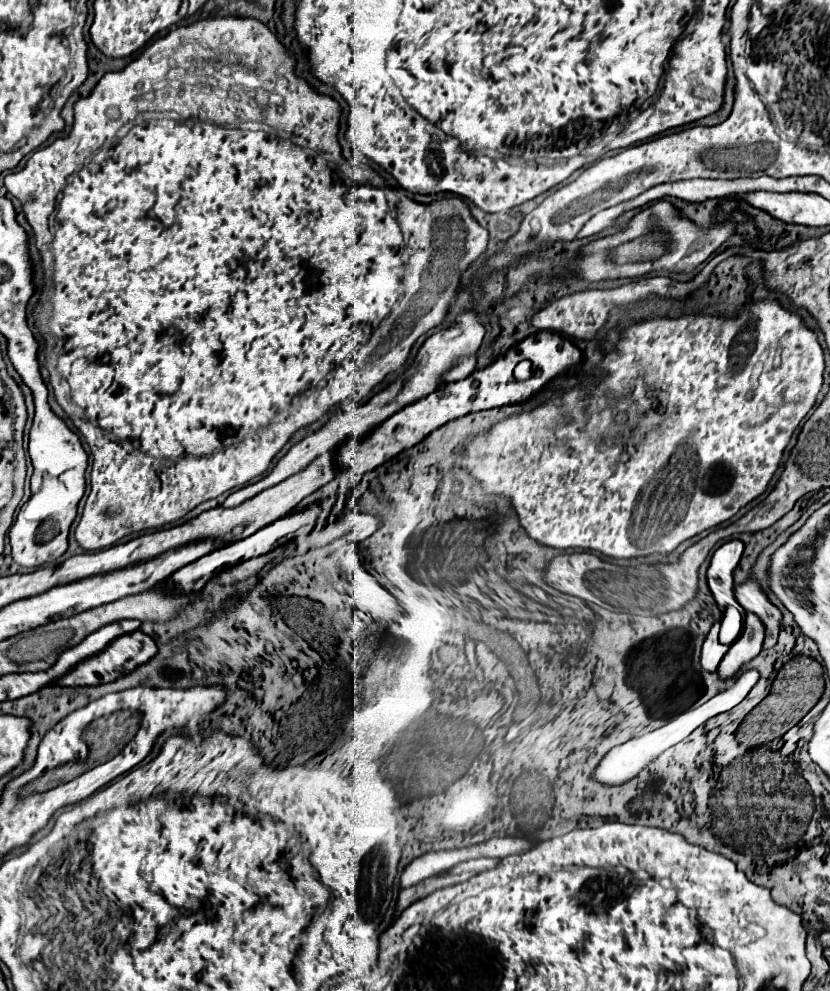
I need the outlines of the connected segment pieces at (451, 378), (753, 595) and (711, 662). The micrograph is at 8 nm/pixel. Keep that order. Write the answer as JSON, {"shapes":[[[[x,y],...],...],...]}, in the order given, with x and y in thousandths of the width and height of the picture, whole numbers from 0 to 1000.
{"shapes":[[[[569,357],[569,359],[554,363],[554,367],[547,369],[542,375],[537,375],[537,377],[535,377],[535,383],[537,383],[537,385],[549,385],[549,383],[554,383],[554,381],[561,381],[564,377],[569,377],[571,367],[573,367],[573,359]]],[[[904,583],[896,589],[887,591],[887,605],[899,618],[906,618],[918,626],[918,630],[923,634],[920,656],[930,654],[937,648],[942,618],[923,603],[923,599],[916,595],[916,591]]],[[[860,630],[858,636],[851,642],[851,648],[846,652],[846,662],[843,662],[843,670],[848,676],[853,678],[863,678],[867,666],[872,664],[872,660],[877,658],[877,652],[867,650],[865,646],[865,638],[867,638],[867,630]]]]}

